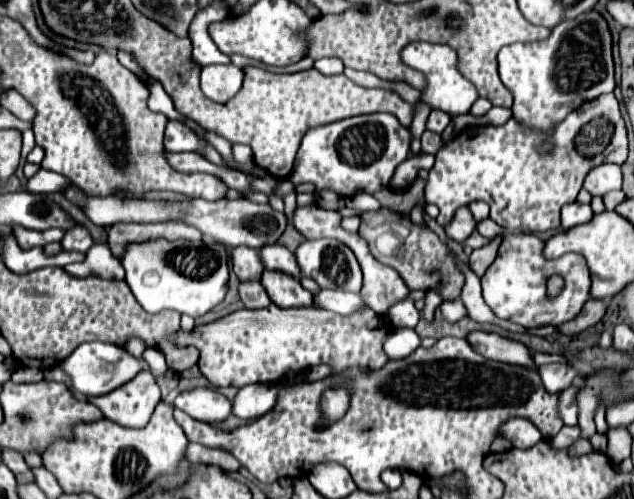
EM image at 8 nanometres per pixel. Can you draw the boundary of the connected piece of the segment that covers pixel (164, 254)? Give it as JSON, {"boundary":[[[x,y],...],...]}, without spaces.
{"boundary":[[[163,237],[147,239],[143,243],[125,245],[121,265],[125,267],[127,285],[147,313],[173,309],[183,315],[201,317],[217,307],[227,295],[229,249],[221,243],[167,241]]]}

